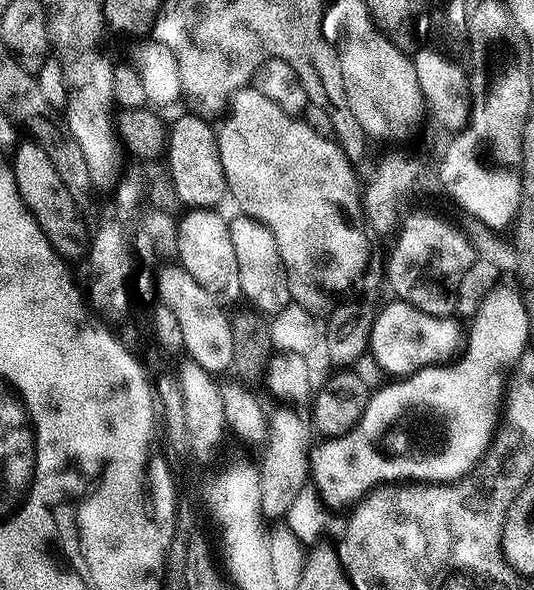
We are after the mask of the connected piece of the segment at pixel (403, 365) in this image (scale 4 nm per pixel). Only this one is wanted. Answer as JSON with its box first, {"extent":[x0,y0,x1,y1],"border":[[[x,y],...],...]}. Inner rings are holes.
{"extent":[370,299,462,379],"border":[[[399,299],[383,310],[377,312],[370,335],[371,357],[380,365],[385,374],[399,379],[409,373],[417,373],[419,369],[427,369],[429,365],[443,365],[451,362],[462,349],[462,329],[459,320],[452,317],[435,317],[426,315],[426,311],[418,311],[418,307],[410,307],[410,303]]]}

